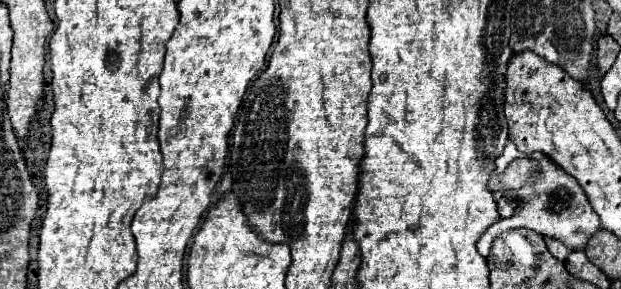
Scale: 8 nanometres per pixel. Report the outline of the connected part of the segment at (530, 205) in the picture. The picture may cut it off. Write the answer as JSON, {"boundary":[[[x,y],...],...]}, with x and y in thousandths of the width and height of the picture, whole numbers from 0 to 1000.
{"boundary":[[[853,533],[853,547],[866,554],[866,595],[834,664],[828,664],[828,678],[837,692],[837,720],[828,734],[828,747],[802,761],[773,824],[770,872],[776,886],[786,886],[792,837],[812,796],[821,796],[821,789],[853,789],[873,817],[892,817],[892,824],[905,830],[915,858],[937,865],[947,844],[950,817],[966,782],[966,754],[960,747],[960,734],[947,706],[940,657],[934,651],[934,637],[921,609],[915,609],[905,581],[889,567],[889,554],[882,554],[882,540],[876,540],[876,533]]]}

